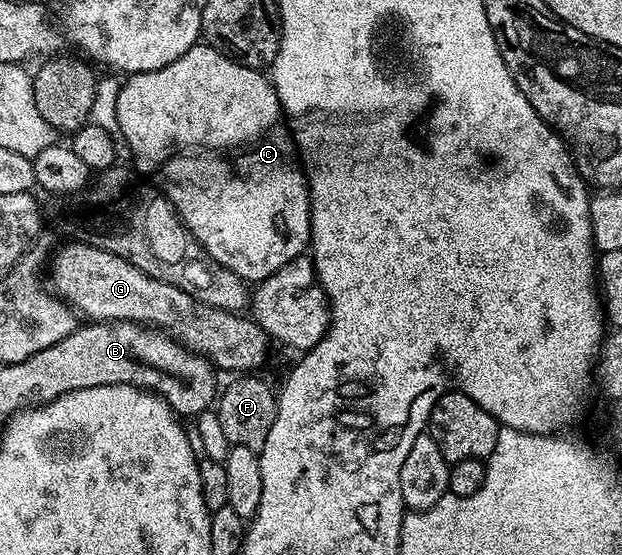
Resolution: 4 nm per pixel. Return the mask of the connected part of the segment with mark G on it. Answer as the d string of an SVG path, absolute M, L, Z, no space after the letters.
M81 242L66 243L70 244L53 253L48 280L58 299L66 301L75 313L86 315L87 321L127 320L157 328L190 351L205 356L215 369L234 372L230 374L253 373L265 362L271 337L249 315L208 306L175 284L144 274L132 262L108 250Z

